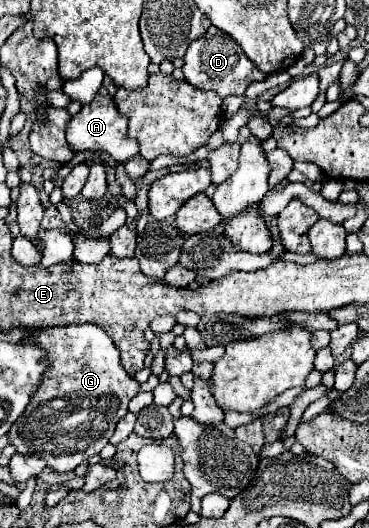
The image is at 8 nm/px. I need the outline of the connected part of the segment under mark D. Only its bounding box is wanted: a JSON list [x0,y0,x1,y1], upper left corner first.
[183,26,267,98]

